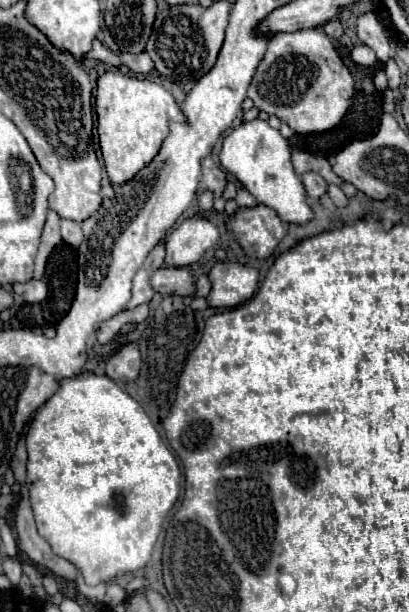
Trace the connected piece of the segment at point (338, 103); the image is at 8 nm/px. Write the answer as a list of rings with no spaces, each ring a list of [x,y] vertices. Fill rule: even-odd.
[[[320,28],[272,36],[248,88],[248,98],[258,110],[274,114],[298,134],[336,128],[350,108],[352,96],[354,80]]]

